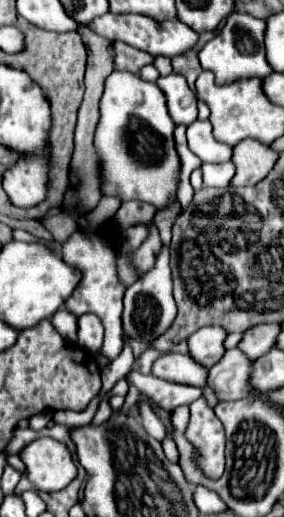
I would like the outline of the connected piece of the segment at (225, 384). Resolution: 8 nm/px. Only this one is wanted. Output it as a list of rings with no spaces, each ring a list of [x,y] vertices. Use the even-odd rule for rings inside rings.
[[[226,350],[226,354],[216,362],[210,372],[206,386],[214,390],[218,400],[240,400],[250,392],[248,376],[250,376],[252,362],[238,350]]]

